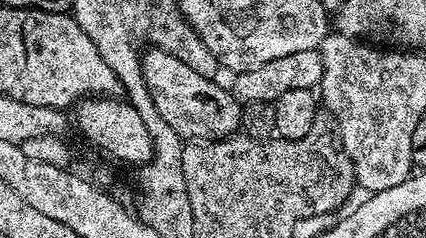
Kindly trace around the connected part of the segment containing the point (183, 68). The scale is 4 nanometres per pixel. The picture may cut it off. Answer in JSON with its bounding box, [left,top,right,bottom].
[140,47,242,140]

